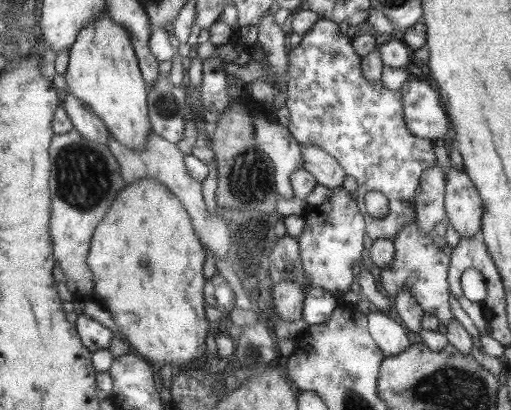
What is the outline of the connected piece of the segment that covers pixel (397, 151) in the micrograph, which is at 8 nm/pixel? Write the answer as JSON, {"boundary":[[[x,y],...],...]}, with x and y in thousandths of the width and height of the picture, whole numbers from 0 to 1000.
{"boundary":[[[624,46],[618,59],[595,85],[593,100],[579,115],[571,117],[566,129],[568,141],[568,190],[562,198],[562,261],[566,263],[568,278],[568,298],[564,305],[566,322],[581,339],[589,354],[616,354],[620,359],[628,359],[634,368],[640,368],[646,378],[652,378],[652,385],[658,385],[658,395],[665,400],[667,407],[673,410],[673,417],[679,420],[681,429],[691,432],[701,449],[701,461],[697,468],[697,490],[705,512],[710,517],[714,512],[714,473],[726,466],[726,461],[748,468],[757,480],[761,490],[761,522],[753,527],[753,532],[730,532],[730,527],[722,527],[718,517],[712,520],[714,541],[718,541],[718,561],[722,571],[722,590],[732,585],[742,585],[742,580],[753,580],[753,585],[769,585],[773,576],[777,576],[777,566],[789,556],[789,551],[796,551],[796,546],[804,546],[804,537],[814,537],[814,517],[812,517],[812,478],[816,478],[816,459],[820,459],[820,446],[824,441],[824,429],[836,410],[845,410],[849,400],[855,400],[855,383],[851,380],[851,363],[847,361],[847,346],[840,339],[828,339],[824,334],[816,334],[816,329],[808,329],[804,320],[800,320],[798,300],[793,298],[791,288],[791,234],[787,234],[787,224],[783,220],[759,220],[759,215],[750,207],[746,200],[722,200],[724,195],[716,190],[710,176],[710,154],[708,141],[705,141],[691,122],[691,112],[687,107],[659,107],[656,98],[667,88],[667,78],[663,78],[663,68],[659,68],[661,59],[656,54],[640,49],[640,46]]]}

